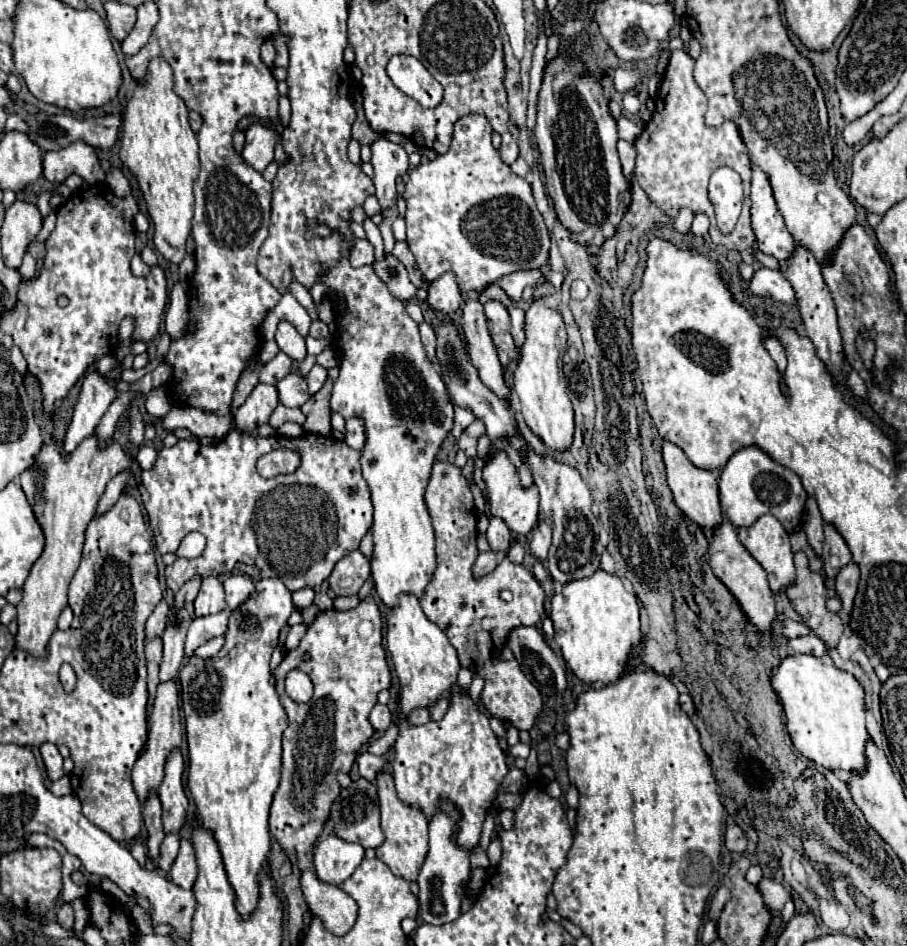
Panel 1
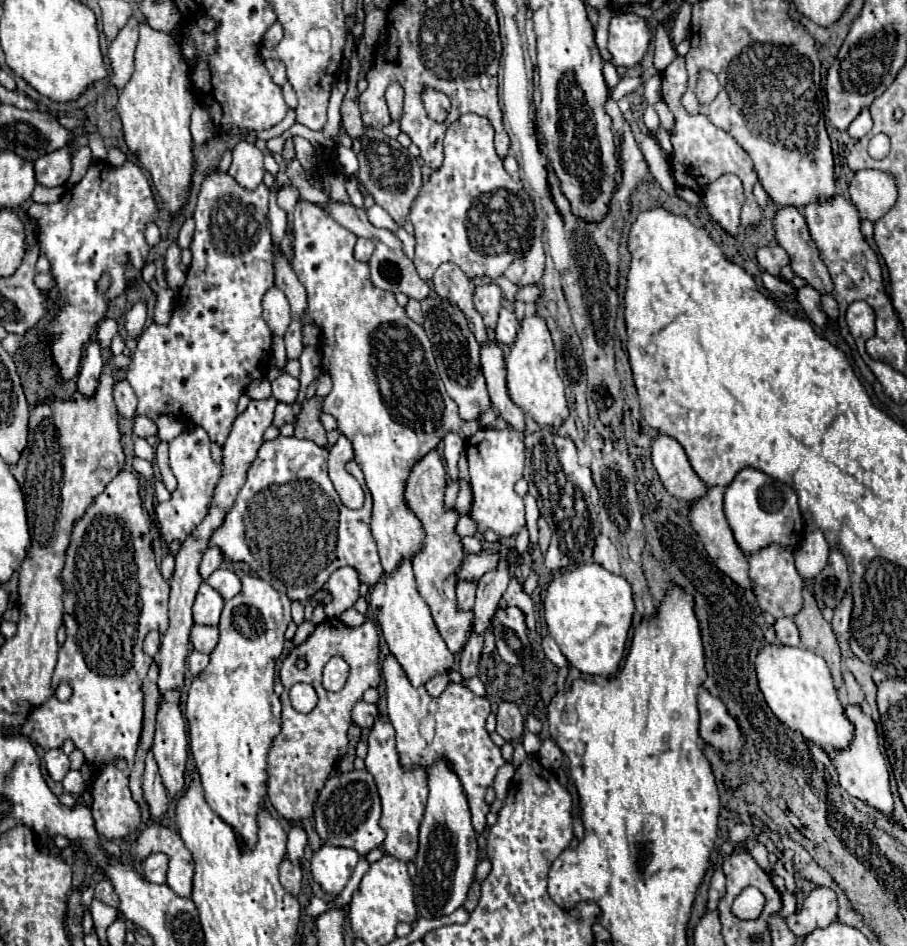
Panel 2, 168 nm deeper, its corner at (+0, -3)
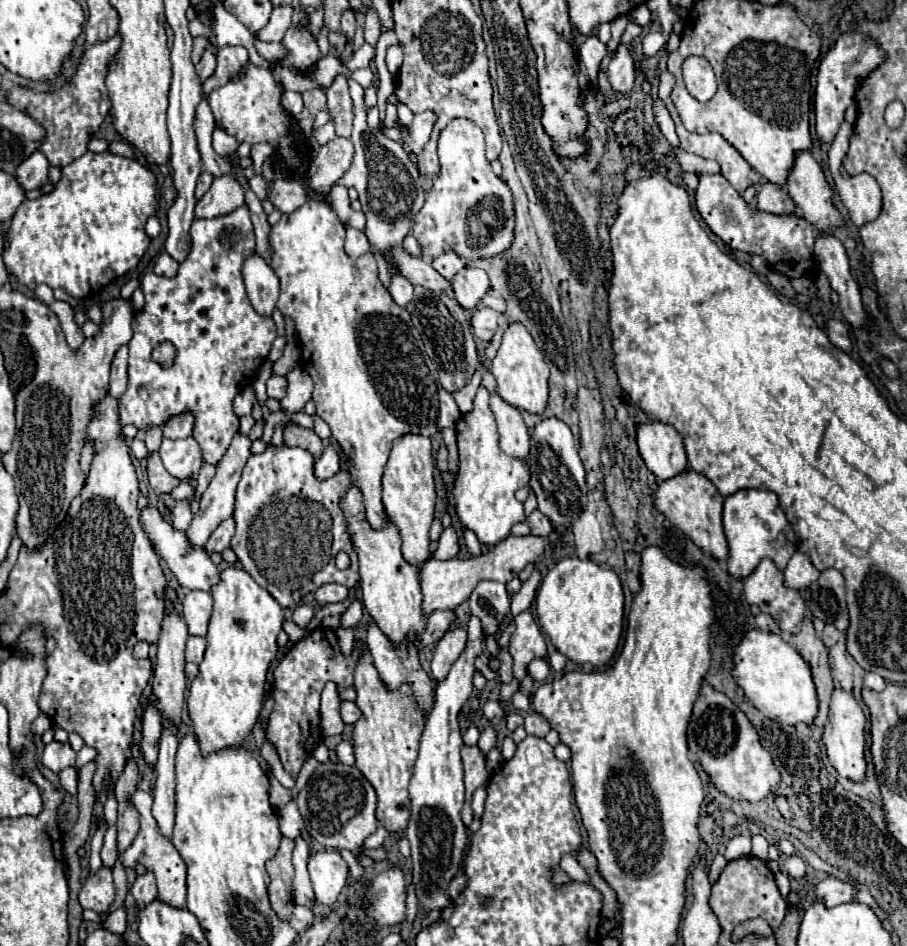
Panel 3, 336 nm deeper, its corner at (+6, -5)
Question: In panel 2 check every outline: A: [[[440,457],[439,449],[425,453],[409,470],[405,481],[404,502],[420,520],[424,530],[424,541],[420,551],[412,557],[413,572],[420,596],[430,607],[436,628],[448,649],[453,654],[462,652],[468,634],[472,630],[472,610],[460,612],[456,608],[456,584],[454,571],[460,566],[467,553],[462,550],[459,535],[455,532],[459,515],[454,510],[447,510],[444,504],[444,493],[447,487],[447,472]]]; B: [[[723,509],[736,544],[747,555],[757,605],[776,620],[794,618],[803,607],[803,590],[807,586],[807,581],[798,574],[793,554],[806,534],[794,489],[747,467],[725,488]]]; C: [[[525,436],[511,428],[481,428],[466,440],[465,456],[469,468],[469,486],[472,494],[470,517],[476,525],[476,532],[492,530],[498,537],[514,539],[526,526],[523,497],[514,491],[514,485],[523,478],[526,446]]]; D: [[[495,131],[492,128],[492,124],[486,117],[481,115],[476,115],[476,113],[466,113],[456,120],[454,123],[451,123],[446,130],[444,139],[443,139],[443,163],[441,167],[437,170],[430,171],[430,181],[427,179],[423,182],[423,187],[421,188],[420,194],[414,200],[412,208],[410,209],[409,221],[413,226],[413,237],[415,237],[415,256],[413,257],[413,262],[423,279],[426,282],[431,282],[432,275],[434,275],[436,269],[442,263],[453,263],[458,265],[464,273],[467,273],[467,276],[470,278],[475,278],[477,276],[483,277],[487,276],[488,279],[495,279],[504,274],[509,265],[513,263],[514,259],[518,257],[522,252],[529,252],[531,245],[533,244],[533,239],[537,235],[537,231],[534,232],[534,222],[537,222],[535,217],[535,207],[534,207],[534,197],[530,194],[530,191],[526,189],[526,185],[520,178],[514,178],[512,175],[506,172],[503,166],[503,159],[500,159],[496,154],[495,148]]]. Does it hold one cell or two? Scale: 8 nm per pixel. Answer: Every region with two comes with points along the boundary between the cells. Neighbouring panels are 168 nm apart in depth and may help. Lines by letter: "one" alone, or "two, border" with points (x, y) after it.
A: one
B: two, border (792, 552), (775, 543), (764, 546), (747, 555)
C: one
D: one

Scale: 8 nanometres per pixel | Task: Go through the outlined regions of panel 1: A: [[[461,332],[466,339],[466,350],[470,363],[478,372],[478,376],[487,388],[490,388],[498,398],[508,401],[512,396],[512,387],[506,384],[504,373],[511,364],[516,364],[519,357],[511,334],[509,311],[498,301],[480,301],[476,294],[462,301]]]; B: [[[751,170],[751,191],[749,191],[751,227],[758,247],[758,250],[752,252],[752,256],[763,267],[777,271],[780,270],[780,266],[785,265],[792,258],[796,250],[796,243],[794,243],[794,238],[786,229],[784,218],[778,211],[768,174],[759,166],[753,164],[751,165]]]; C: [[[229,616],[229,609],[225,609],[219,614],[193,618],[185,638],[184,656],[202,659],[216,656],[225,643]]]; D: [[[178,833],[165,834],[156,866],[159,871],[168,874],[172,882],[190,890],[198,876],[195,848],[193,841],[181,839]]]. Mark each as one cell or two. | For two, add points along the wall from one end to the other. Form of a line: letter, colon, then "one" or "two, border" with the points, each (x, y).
A: two, border (484, 302), (482, 305), (487, 328), (504, 371)
B: two, border (757, 250), (773, 257), (780, 265)
C: two, border (224, 636), (212, 637), (193, 653), (195, 655)
D: two, border (181, 839), (179, 841), (179, 850), (171, 863), (168, 873)

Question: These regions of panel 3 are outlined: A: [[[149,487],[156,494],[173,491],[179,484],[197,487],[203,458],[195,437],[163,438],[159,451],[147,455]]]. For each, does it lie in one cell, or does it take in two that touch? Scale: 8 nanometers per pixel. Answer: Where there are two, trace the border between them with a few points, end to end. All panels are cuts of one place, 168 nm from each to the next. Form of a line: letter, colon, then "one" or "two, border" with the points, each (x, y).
A: two, border (158, 452), (163, 466), (181, 483)

